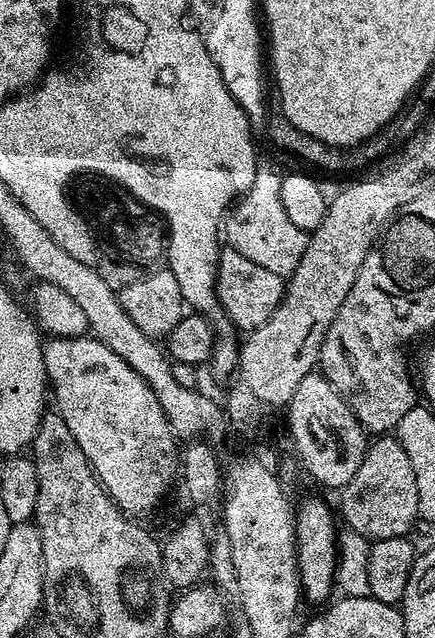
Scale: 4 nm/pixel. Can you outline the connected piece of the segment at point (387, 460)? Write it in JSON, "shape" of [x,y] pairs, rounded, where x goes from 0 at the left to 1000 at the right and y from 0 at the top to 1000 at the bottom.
{"shape":[[[867,683],[841,697],[825,740],[807,746],[802,757],[782,770],[779,779],[784,806],[793,810],[791,823],[851,846],[933,842],[943,835],[938,831],[963,818],[963,765],[954,759],[954,734],[945,734],[945,721],[936,721],[926,696],[917,696],[903,683]]]}

